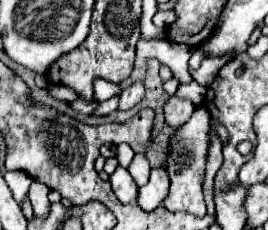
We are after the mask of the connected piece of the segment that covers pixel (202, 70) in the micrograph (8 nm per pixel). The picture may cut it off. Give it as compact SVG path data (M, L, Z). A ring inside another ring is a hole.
M231 51L231 53L225 53L225 55L221 55L221 57L207 57L199 69L191 69L191 67L189 67L189 73L191 73L191 77L193 77L197 83L201 83L201 85L207 87L209 81L217 75L217 69L219 69L221 65L225 65L231 57L233 57L233 51Z

